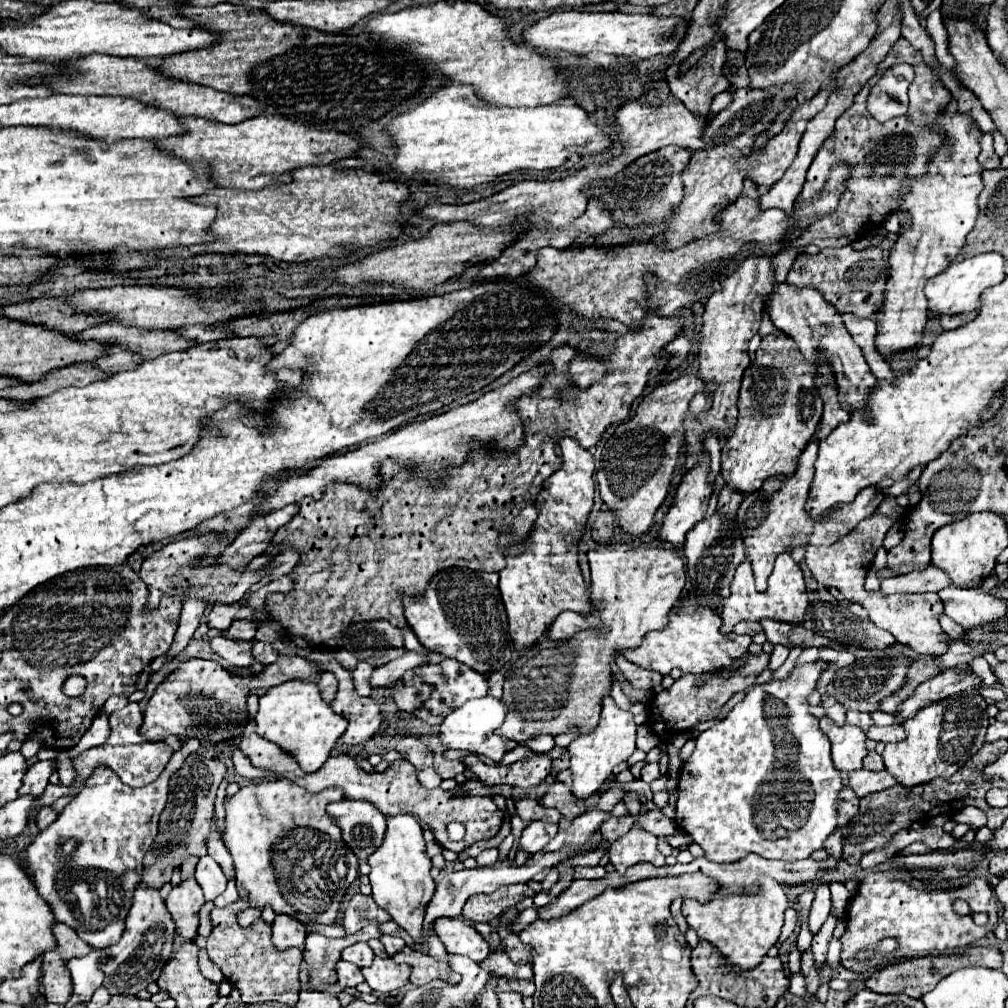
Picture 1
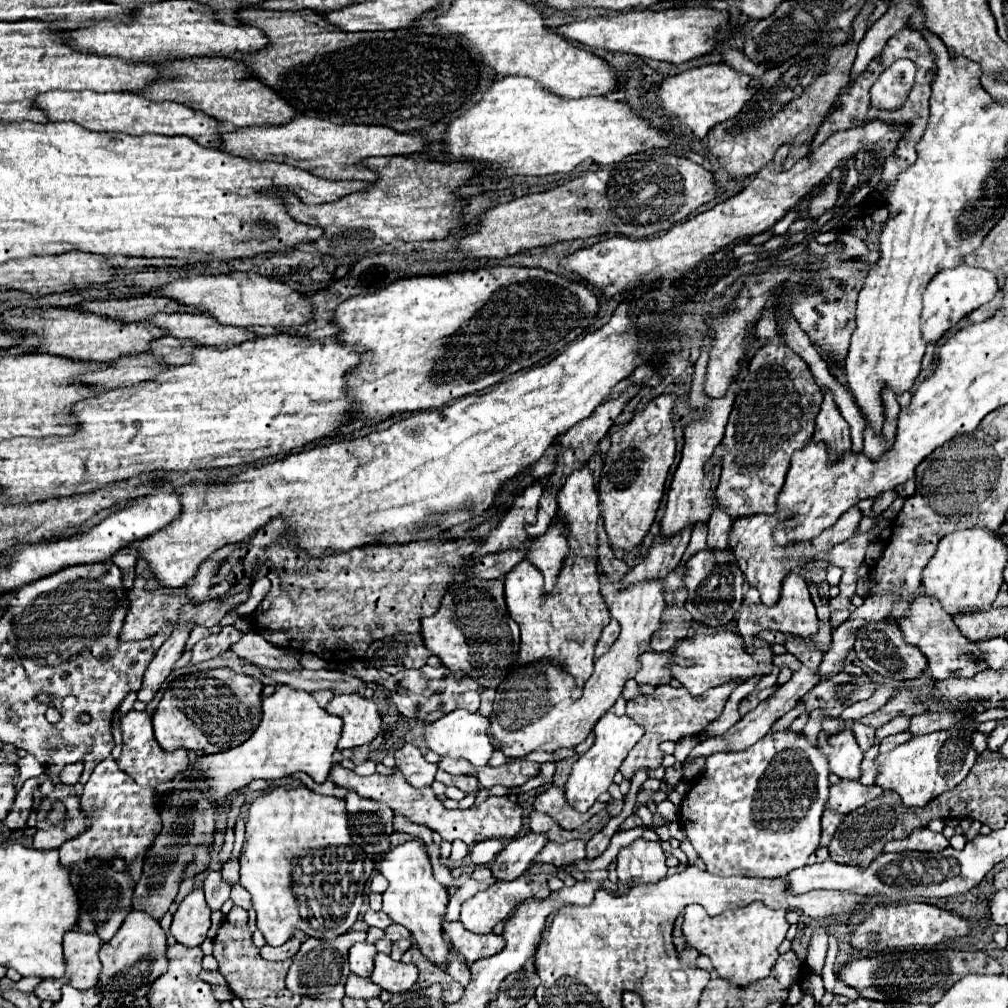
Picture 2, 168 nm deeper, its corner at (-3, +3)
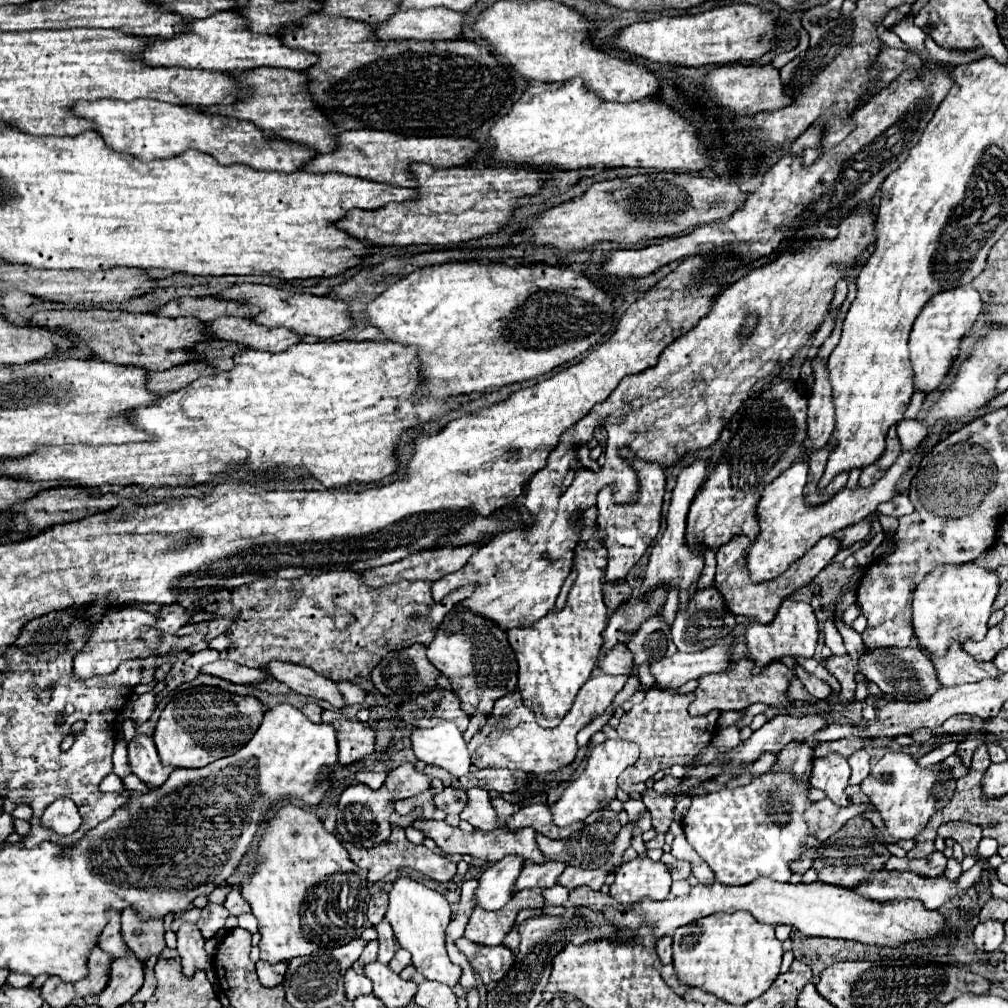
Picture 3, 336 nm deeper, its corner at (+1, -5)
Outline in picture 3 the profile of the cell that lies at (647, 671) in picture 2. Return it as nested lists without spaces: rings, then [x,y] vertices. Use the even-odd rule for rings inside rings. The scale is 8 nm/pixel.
[[[724,637],[720,645],[696,651],[696,653],[674,653],[672,657],[660,659],[650,665],[650,673],[660,689],[678,689],[680,685],[698,679],[708,673],[720,673],[730,661],[730,637]]]

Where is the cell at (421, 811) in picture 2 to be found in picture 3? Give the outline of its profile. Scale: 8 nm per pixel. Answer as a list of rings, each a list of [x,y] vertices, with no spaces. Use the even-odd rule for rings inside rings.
[[[492,797],[492,807],[496,809],[496,815],[498,815],[498,827],[492,829],[492,831],[480,831],[480,829],[476,829],[476,831],[472,831],[472,833],[466,833],[466,831],[462,831],[460,827],[448,825],[446,821],[422,819],[422,815],[420,815],[418,819],[414,819],[412,827],[420,829],[426,837],[434,839],[436,845],[438,845],[440,849],[444,849],[444,853],[472,855],[472,857],[476,857],[476,859],[480,859],[480,861],[492,861],[492,863],[494,863],[494,861],[500,861],[504,855],[510,855],[510,853],[520,855],[520,857],[526,857],[526,861],[532,861],[532,863],[544,861],[544,855],[540,853],[540,849],[538,849],[538,845],[536,845],[536,841],[534,841],[534,837],[536,837],[536,831],[534,831],[534,829],[530,829],[530,827],[516,829],[516,831],[508,829],[506,821],[514,815],[514,811],[516,811],[514,805],[508,803],[508,801],[504,801],[502,797]]]

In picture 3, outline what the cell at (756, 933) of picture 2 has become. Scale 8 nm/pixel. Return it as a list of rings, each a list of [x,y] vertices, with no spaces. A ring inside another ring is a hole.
[[[736,911],[736,913],[714,913],[708,917],[702,917],[686,927],[680,927],[674,933],[674,967],[678,973],[678,979],[690,987],[702,987],[708,993],[714,993],[716,997],[734,1003],[744,1005],[756,997],[760,997],[772,981],[780,973],[782,963],[782,941],[776,939],[774,927],[756,921],[748,911]]]

